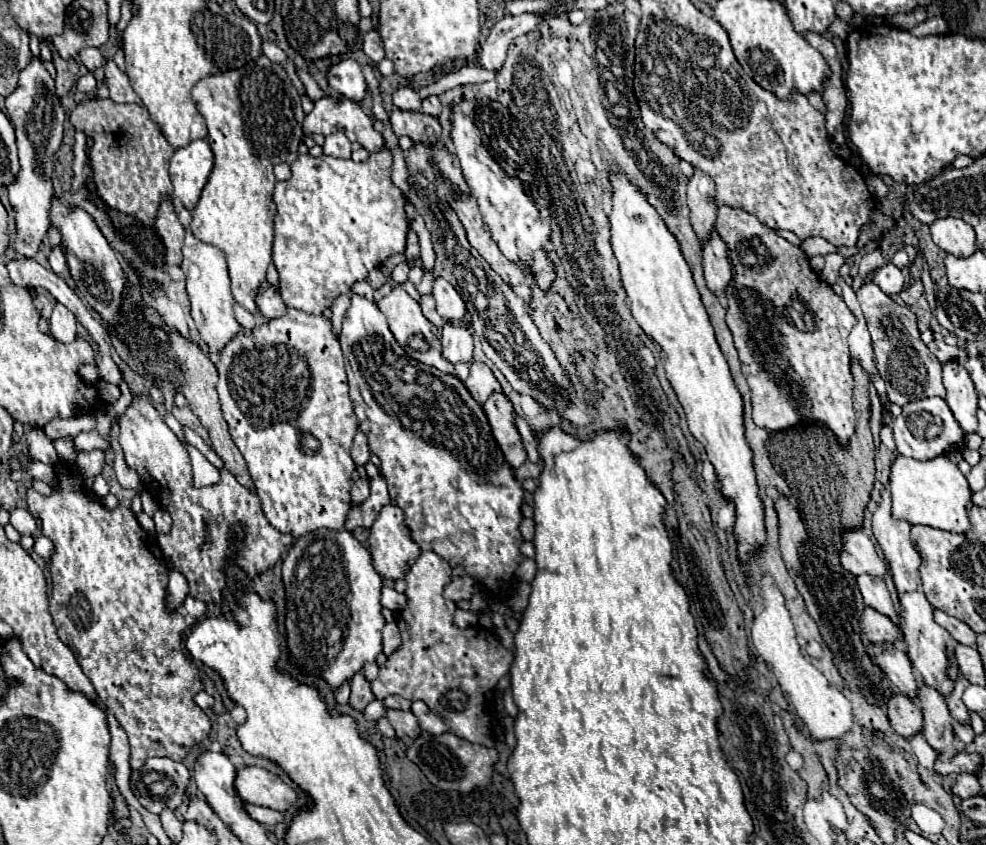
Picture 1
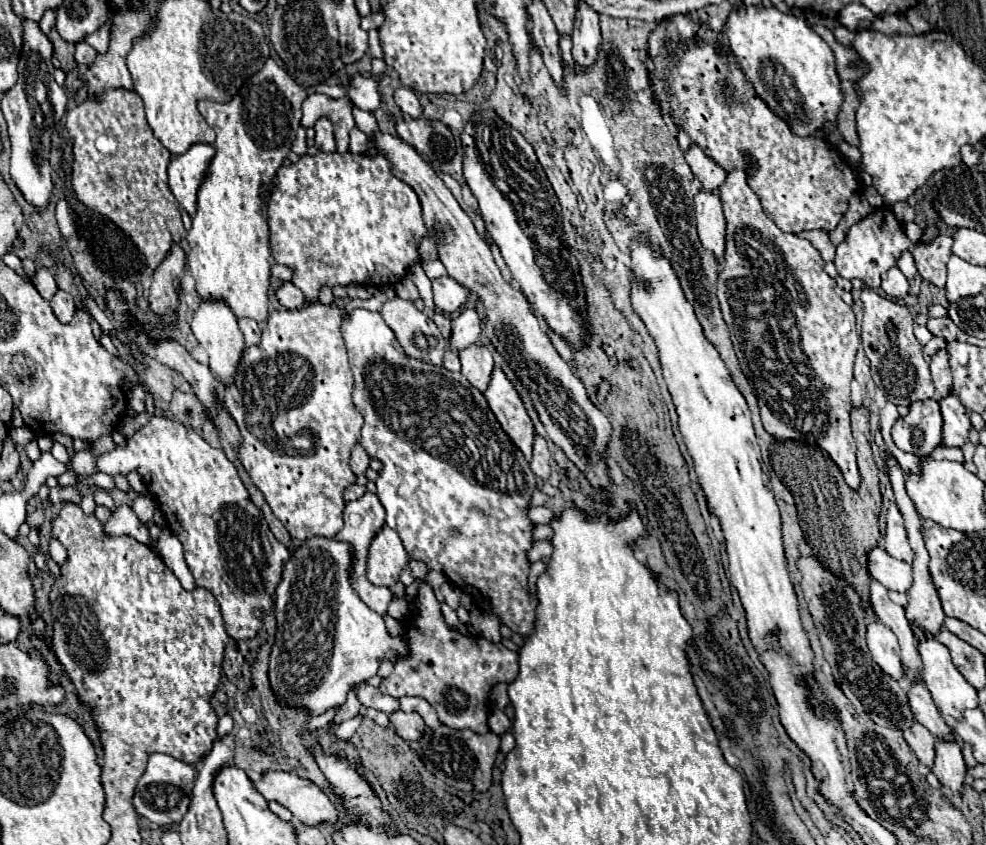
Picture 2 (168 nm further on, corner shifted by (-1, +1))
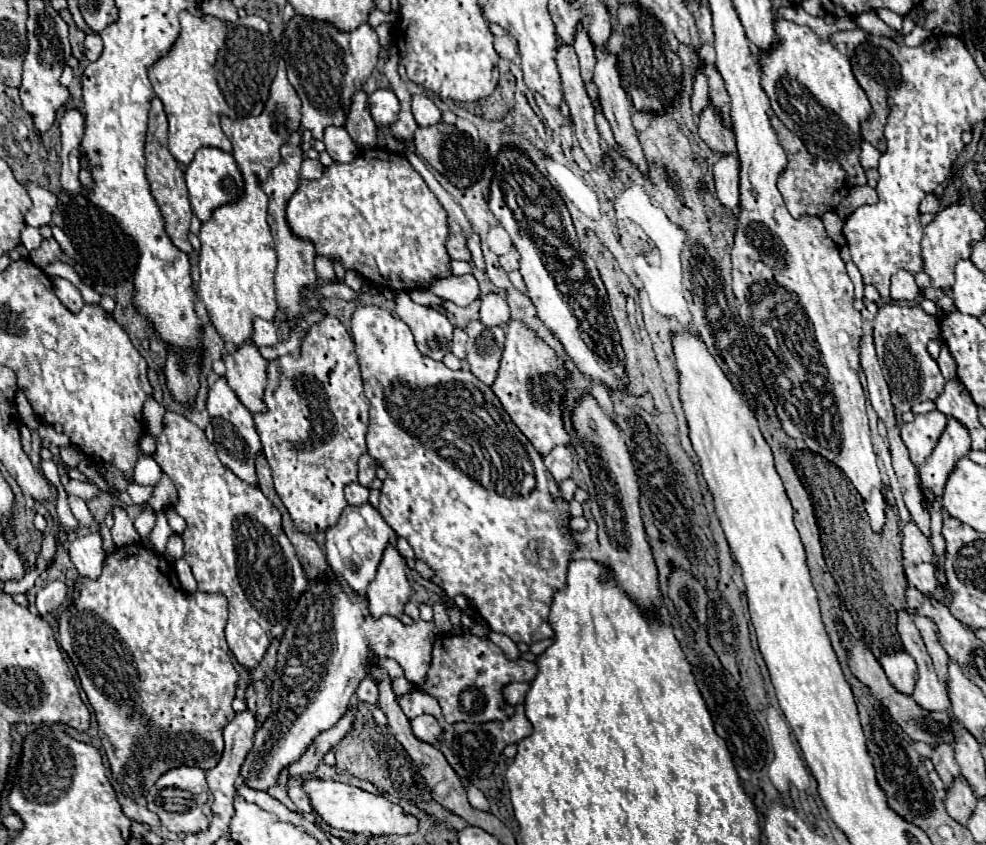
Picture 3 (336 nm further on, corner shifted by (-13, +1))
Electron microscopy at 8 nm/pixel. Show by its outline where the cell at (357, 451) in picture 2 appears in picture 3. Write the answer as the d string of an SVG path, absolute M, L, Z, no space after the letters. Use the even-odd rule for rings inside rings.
M363 454L359 458L359 480L357 482L365 488L371 488L371 482L375 480L375 468L377 468L377 462L369 454Z

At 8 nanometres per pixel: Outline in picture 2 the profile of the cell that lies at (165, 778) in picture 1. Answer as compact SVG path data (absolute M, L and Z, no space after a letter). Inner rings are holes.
M151 754L145 774L139 778L133 806L139 816L159 824L159 826L171 826L183 818L183 814L189 808L191 792L195 784L195 770L191 764L185 764L169 754Z

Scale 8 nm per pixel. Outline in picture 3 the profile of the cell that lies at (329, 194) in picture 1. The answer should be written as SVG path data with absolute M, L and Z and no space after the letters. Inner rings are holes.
M383 148L363 150L355 162L325 168L319 180L301 180L299 190L293 194L287 206L287 220L291 230L311 240L317 246L317 254L337 258L347 270L359 272L369 282L391 290L415 290L429 288L435 280L451 276L451 258L445 250L449 238L447 212L425 180L413 170L405 156Z

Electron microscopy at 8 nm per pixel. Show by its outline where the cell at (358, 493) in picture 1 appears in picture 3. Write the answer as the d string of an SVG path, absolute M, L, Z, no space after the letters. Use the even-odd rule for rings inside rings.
M351 482L351 484L345 486L345 498L351 506L361 506L369 498L369 488L363 488L357 482Z

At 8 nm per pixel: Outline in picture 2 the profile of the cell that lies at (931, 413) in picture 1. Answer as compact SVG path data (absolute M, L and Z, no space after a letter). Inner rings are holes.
M919 400L909 406L909 414L901 416L891 430L893 442L903 452L929 456L943 442L943 416L939 402Z

